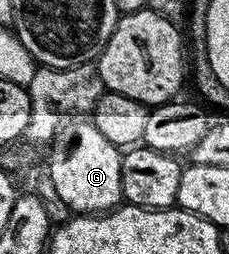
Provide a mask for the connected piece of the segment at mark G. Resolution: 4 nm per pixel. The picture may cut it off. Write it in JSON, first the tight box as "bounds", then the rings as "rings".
{"bounds":[48,120,123,215],"rings":[[[93,120],[74,121],[62,125],[55,134],[50,150],[50,173],[48,180],[52,187],[56,187],[56,195],[67,205],[70,210],[78,215],[97,215],[112,209],[117,209],[123,204],[122,184],[120,183],[120,167],[122,166],[122,153],[119,146],[108,143],[100,131],[96,131]]]}

